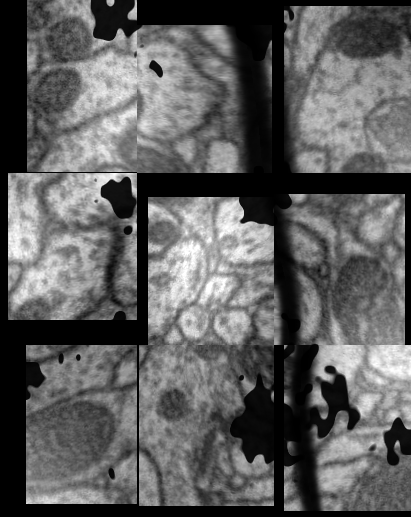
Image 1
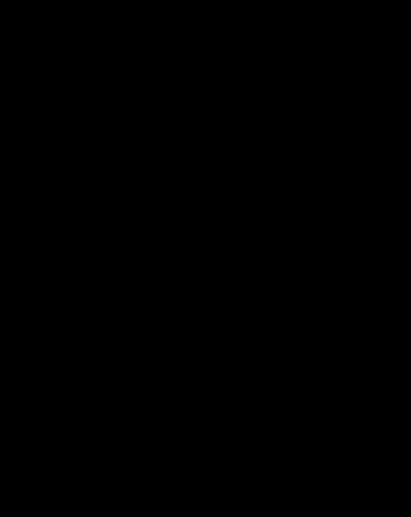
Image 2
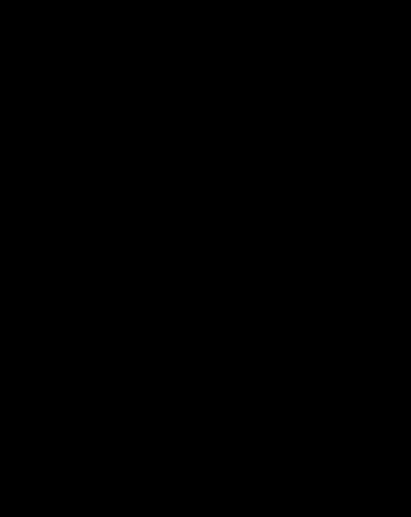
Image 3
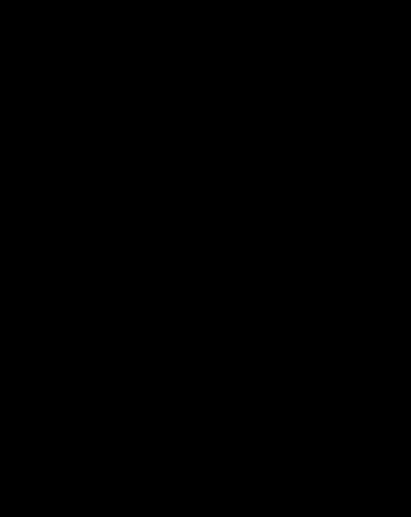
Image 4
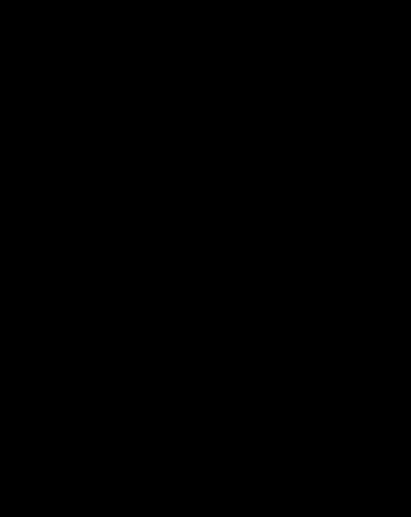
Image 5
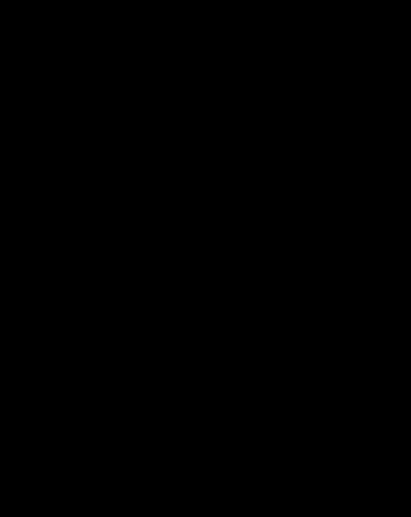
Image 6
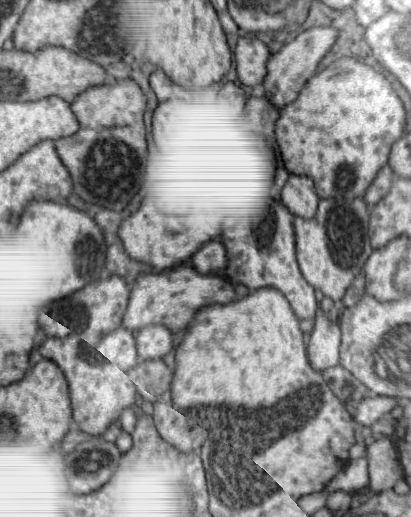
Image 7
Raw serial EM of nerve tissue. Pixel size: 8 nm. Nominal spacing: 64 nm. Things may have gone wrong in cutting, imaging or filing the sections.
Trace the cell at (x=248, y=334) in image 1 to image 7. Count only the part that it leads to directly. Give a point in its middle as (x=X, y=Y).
(x=154, y=342)

